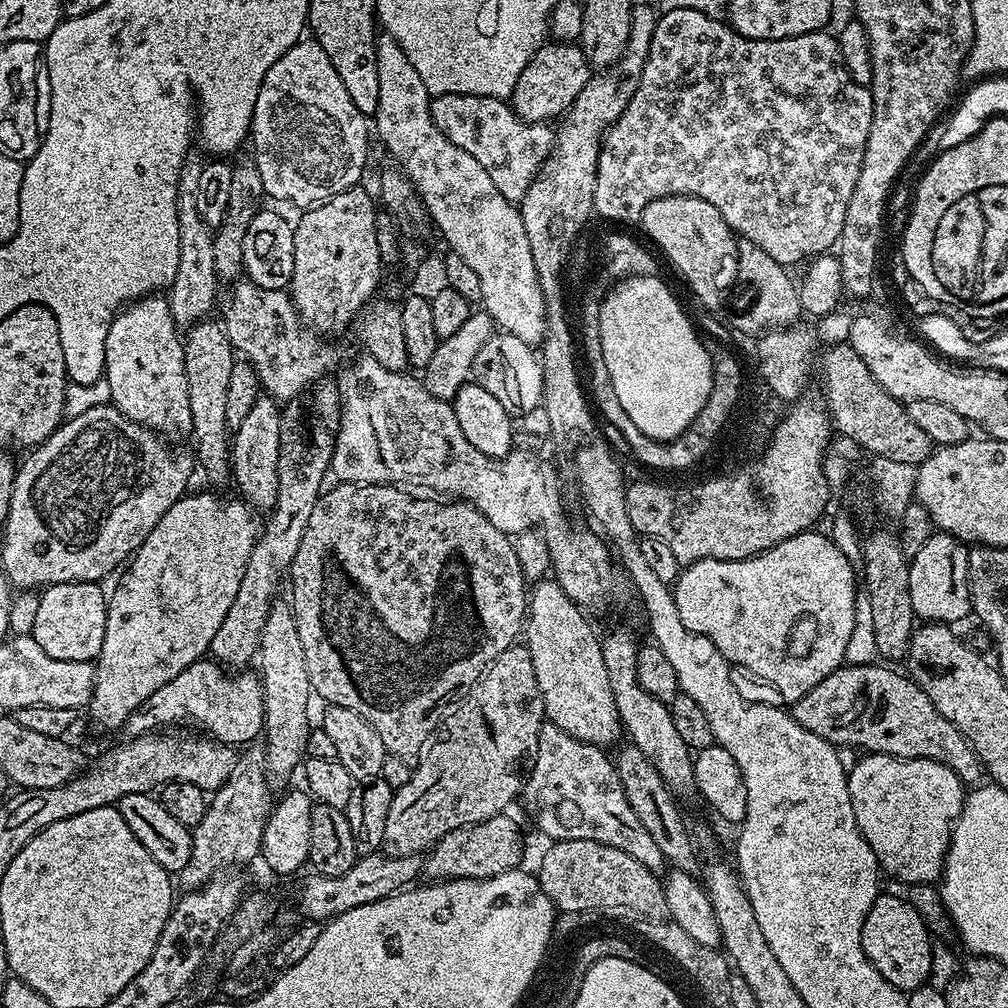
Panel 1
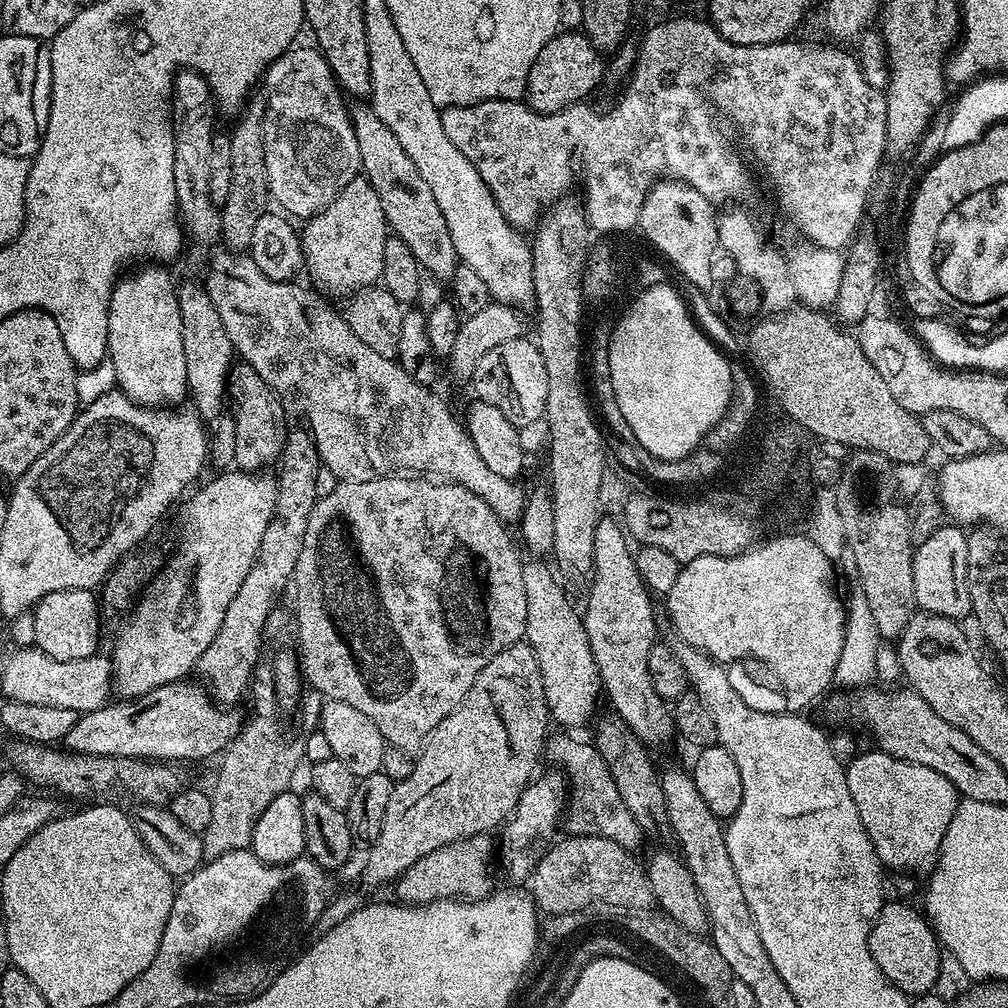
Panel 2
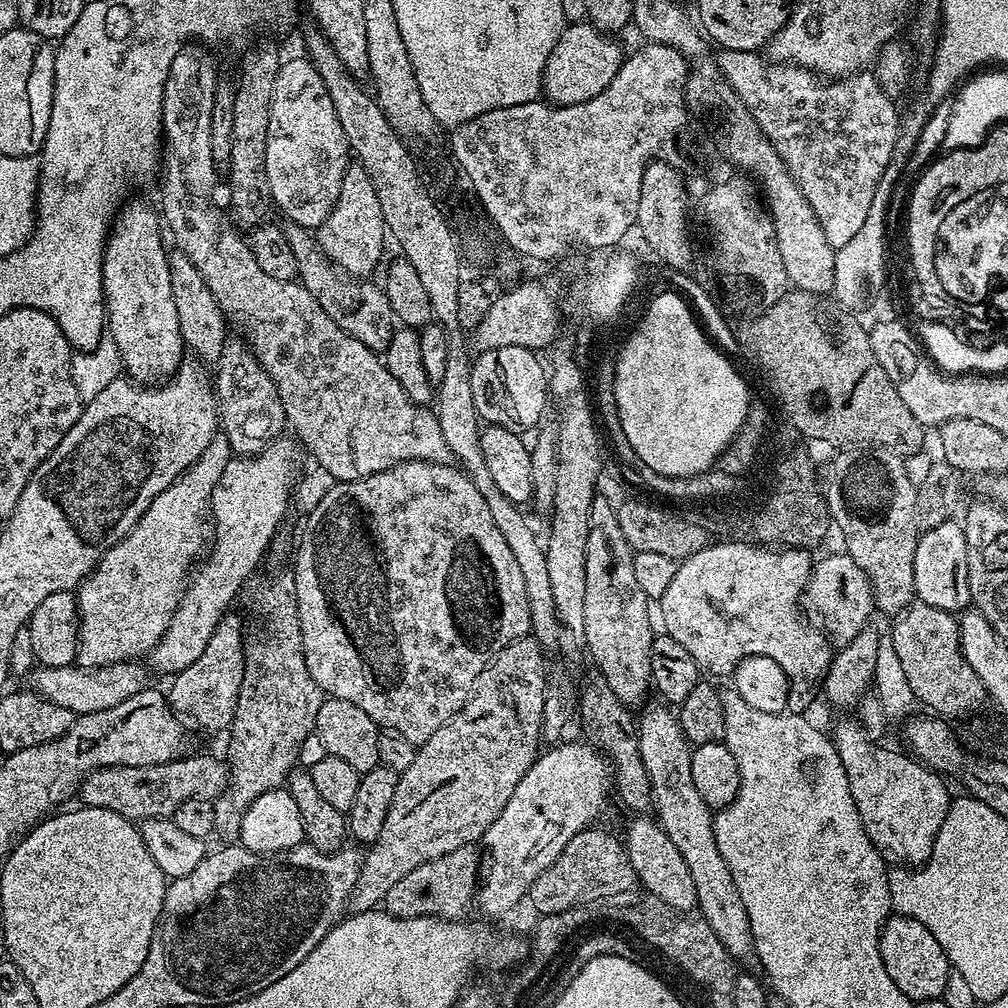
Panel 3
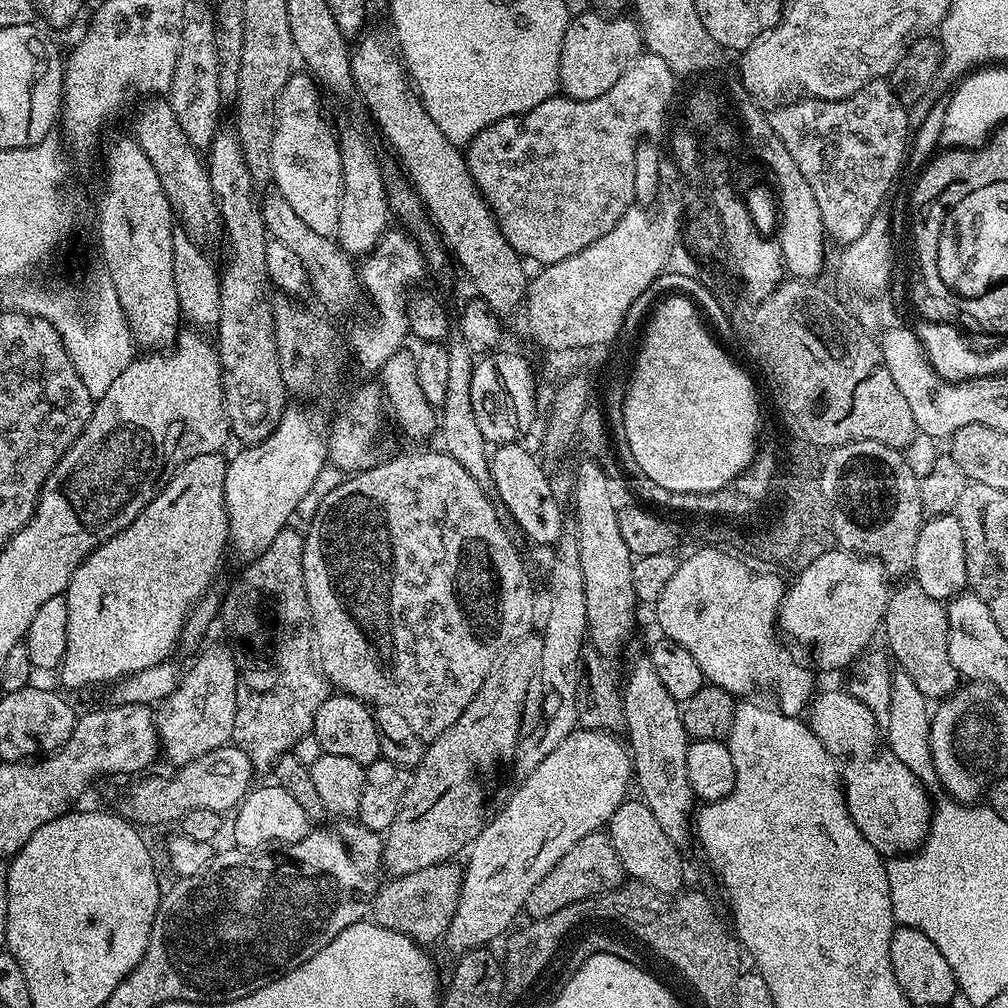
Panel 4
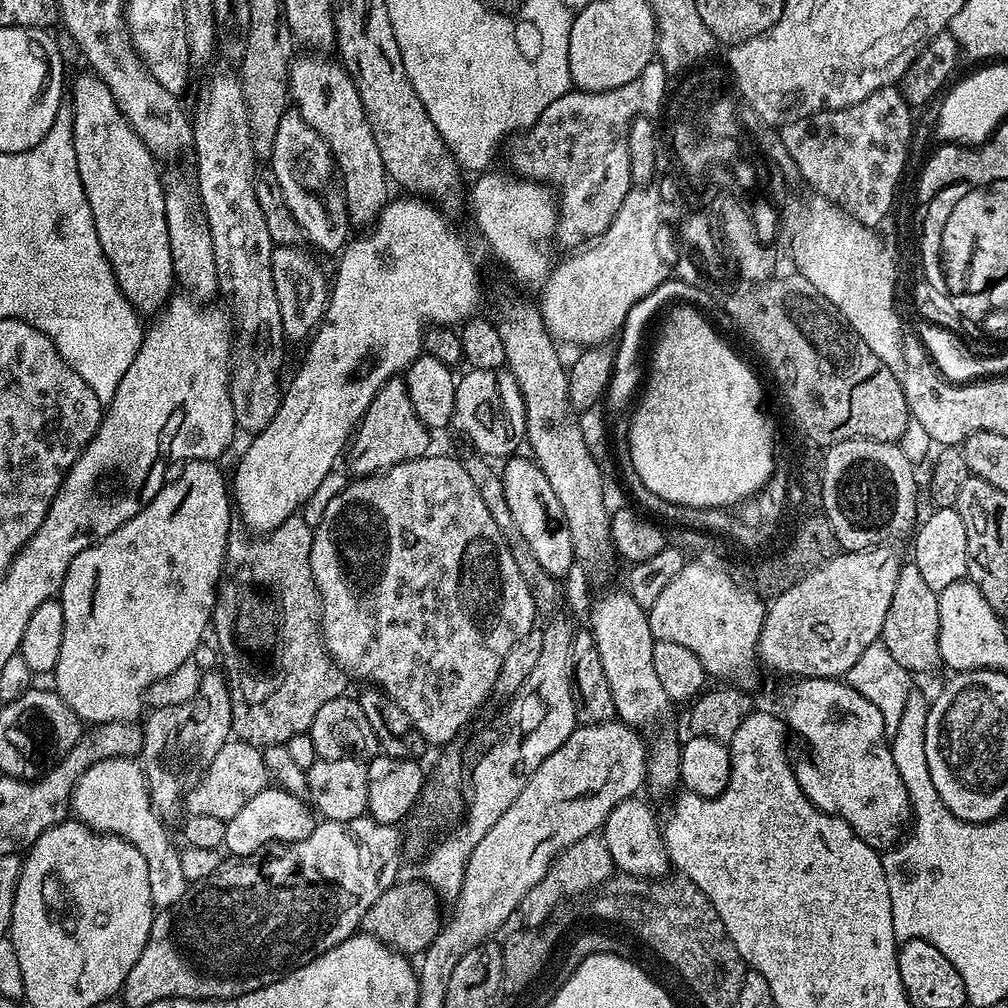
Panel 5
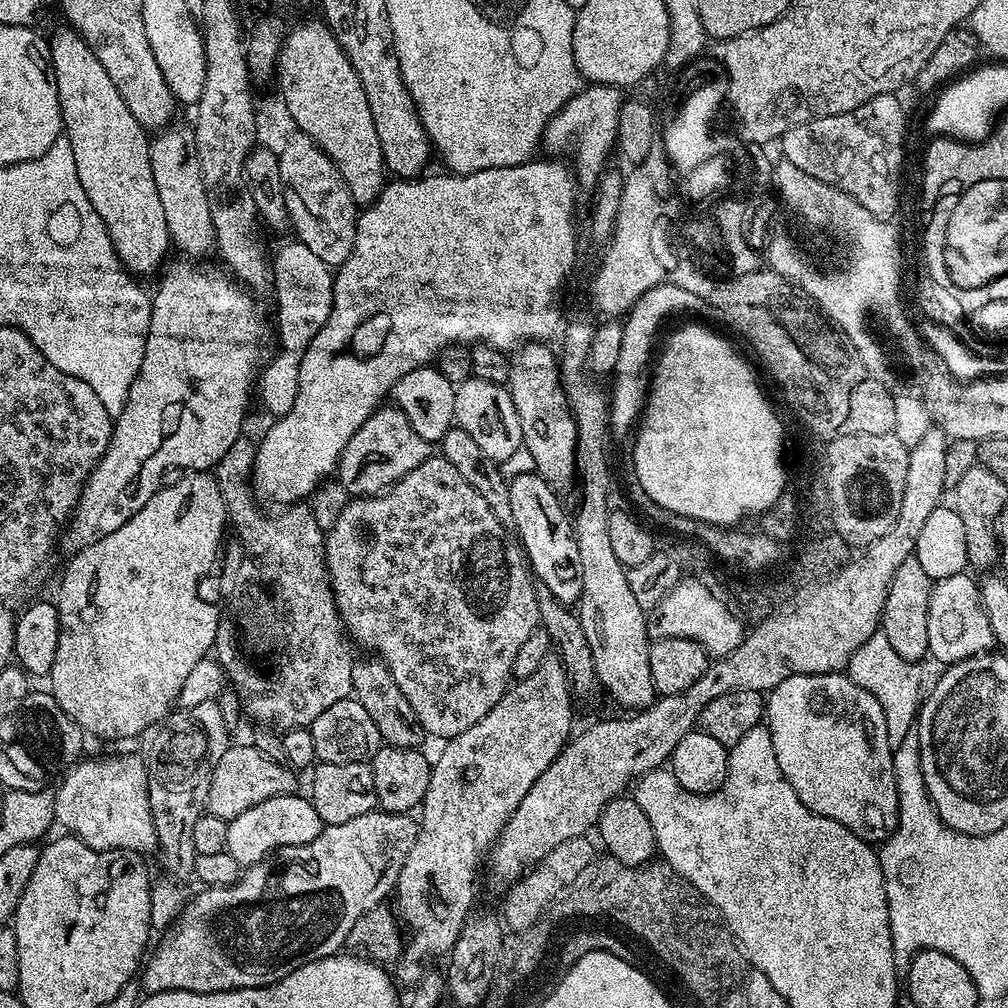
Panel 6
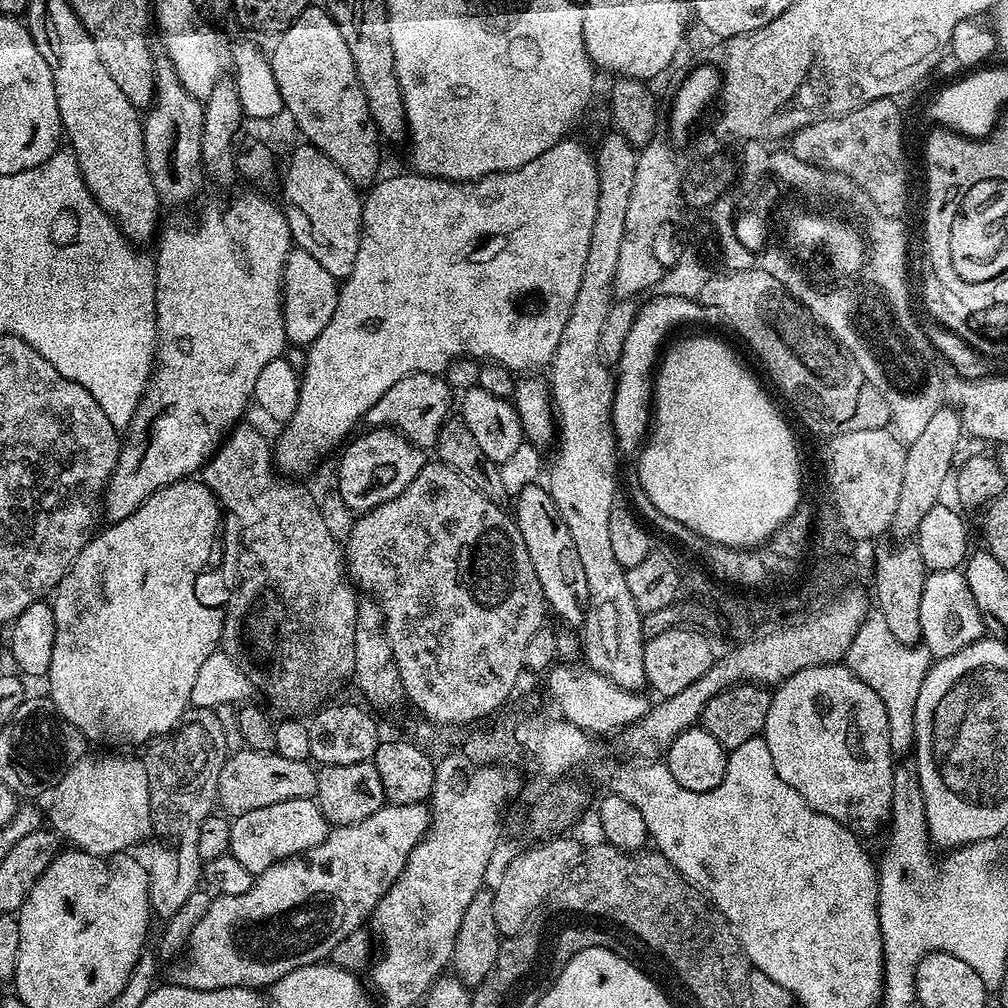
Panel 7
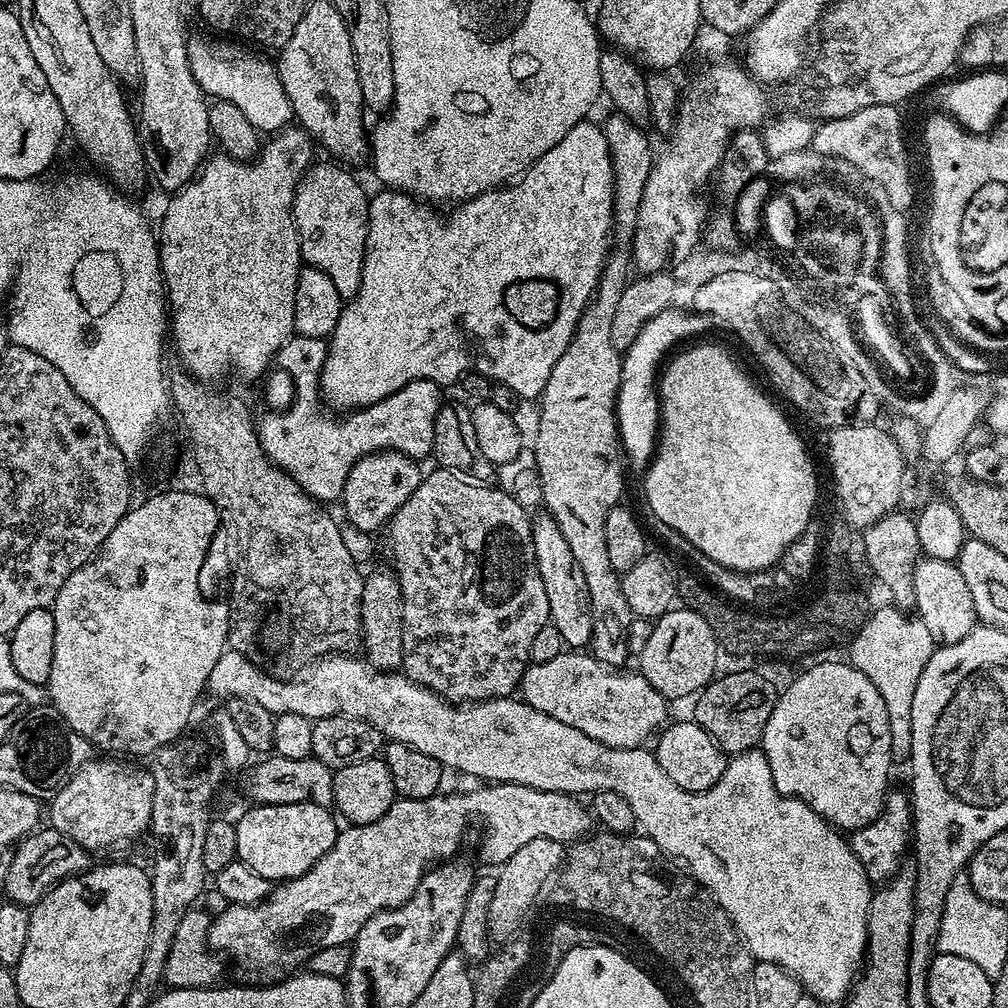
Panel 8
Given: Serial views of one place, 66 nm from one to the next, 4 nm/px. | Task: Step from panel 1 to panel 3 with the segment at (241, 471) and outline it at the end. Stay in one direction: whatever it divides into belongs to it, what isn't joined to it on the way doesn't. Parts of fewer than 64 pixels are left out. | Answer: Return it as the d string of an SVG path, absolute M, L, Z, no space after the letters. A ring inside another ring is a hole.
M230 338L214 365L214 391L218 405L218 424L236 456L257 456L267 444L285 431L282 398L252 349L240 338Z

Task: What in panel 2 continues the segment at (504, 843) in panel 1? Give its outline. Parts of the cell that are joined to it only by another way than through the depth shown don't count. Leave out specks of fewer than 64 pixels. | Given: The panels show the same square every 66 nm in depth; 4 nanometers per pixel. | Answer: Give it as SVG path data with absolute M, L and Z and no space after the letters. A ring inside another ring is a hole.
M479 832L470 838L462 838L458 842L438 846L438 850L430 850L426 858L418 858L418 862L414 862L414 866L406 869L400 879L395 881L395 899L409 906L457 898L482 900L494 888L492 885L492 855L495 857L497 852L497 841L487 832Z

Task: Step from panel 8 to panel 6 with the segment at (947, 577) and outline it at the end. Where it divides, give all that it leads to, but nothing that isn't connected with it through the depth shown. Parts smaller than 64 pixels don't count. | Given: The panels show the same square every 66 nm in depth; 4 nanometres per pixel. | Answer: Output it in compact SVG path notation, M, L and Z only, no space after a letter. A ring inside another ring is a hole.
M967 571L950 574L950 578L942 578L932 585L926 622L928 656L936 659L940 666L993 651L996 644L994 630L990 630L990 618L986 618L986 610L980 601L980 584L968 575Z

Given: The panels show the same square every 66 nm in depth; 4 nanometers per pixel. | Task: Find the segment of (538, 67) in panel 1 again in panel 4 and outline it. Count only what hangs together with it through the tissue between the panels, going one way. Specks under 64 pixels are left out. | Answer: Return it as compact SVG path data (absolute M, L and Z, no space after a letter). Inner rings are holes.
M589 10L571 17L560 55L559 91L572 100L589 100L606 94L642 52L642 33L635 19L624 14Z

